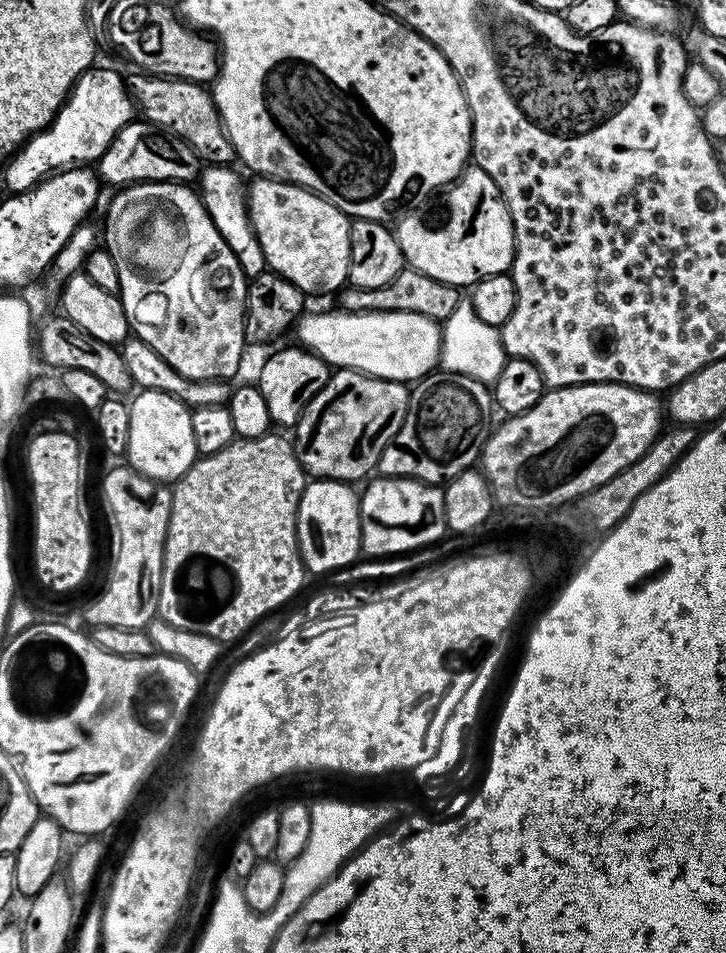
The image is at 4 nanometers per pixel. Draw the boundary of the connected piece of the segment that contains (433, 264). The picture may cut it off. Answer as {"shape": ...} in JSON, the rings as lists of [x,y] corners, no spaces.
{"shape":[[[473,167],[471,171],[472,185],[465,190],[462,204],[450,209],[436,229],[416,216],[404,216],[394,224],[405,261],[415,271],[443,284],[475,286],[487,276],[505,275],[516,256],[516,231],[502,193],[486,170]]]}

